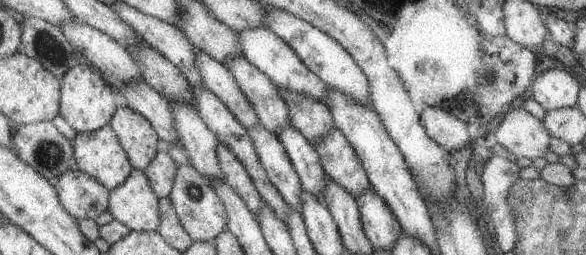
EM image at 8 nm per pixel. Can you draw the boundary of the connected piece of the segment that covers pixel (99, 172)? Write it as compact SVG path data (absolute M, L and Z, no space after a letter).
M109 124L91 133L81 133L73 140L75 155L74 165L77 169L87 172L98 179L105 187L111 190L117 189L130 178L134 170L130 156L127 155L126 148L121 143L118 132Z

